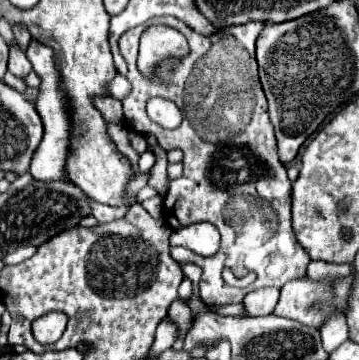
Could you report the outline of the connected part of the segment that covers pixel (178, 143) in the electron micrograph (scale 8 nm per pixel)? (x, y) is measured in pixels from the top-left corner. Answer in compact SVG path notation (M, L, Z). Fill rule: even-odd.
M153 17L147 21L163 23L169 27L175 27L181 31L189 43L189 55L181 61L173 61L173 69L159 69L159 73L151 79L143 77L139 73L135 63L129 63L127 79L131 83L131 93L121 101L123 103L123 115L127 127L131 127L139 135L155 135L157 143L169 151L169 149L181 149L183 151L183 175L179 179L171 181L169 193L165 199L171 201L171 213L177 217L181 225L191 225L199 221L209 221L221 229L221 249L215 257L201 257L184 247L171 247L171 257L179 263L191 261L199 267L203 267L203 277L199 283L201 299L207 305L229 305L229 303L241 303L247 295L247 289L259 289L259 287L283 287L287 281L303 277L309 265L309 255L303 247L297 245L297 239L291 229L291 181L287 179L285 165L277 157L277 141L273 133L273 125L267 113L267 101L265 93L259 83L257 75L257 61L255 61L255 39L265 27L263 23L245 23L237 27L225 27L215 35L199 35L193 29L189 29L183 21L177 17ZM151 97L163 97L173 101L181 113L183 123L177 129L163 129L157 123L153 123L145 113L145 103ZM223 267L231 267L233 271L255 271L257 279L253 285L245 289L233 289L225 285L221 279Z

